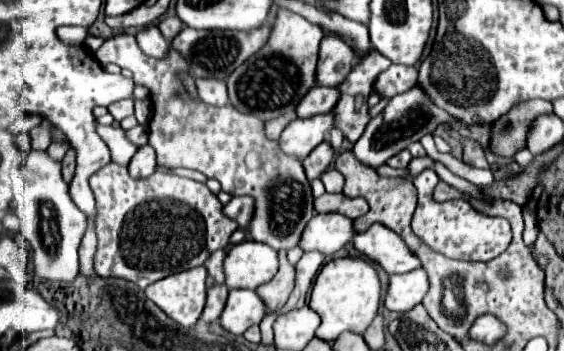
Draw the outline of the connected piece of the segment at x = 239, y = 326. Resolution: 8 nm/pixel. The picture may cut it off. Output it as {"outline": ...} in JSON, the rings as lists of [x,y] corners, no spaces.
{"outline":[[[232,289],[228,295],[228,303],[220,315],[220,323],[226,331],[234,335],[242,335],[248,327],[258,325],[268,313],[266,303],[256,295],[256,291],[248,289]]]}

